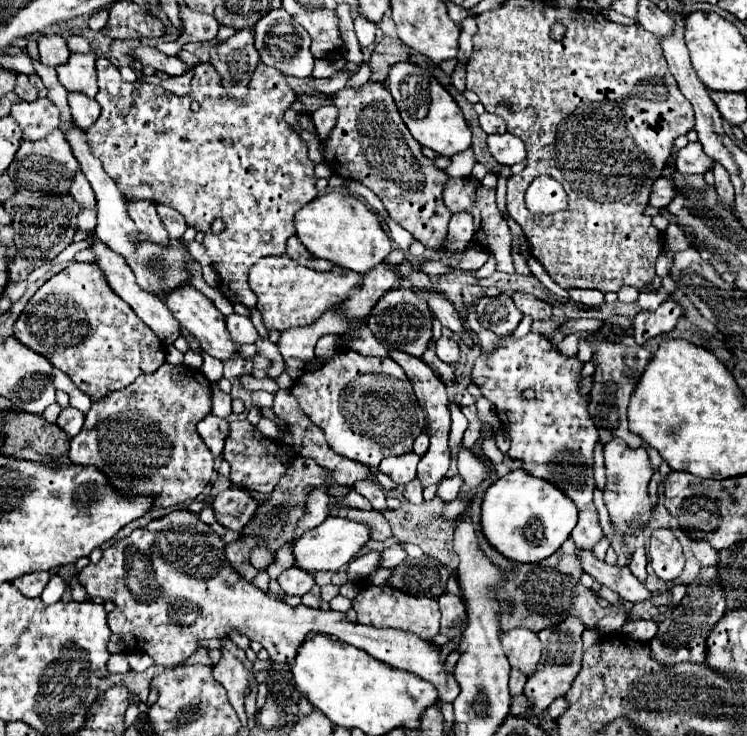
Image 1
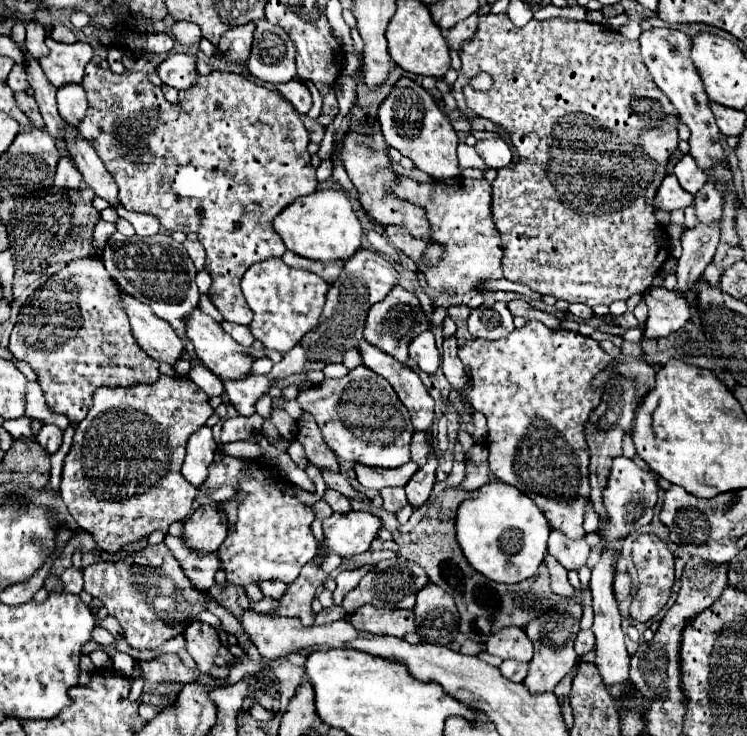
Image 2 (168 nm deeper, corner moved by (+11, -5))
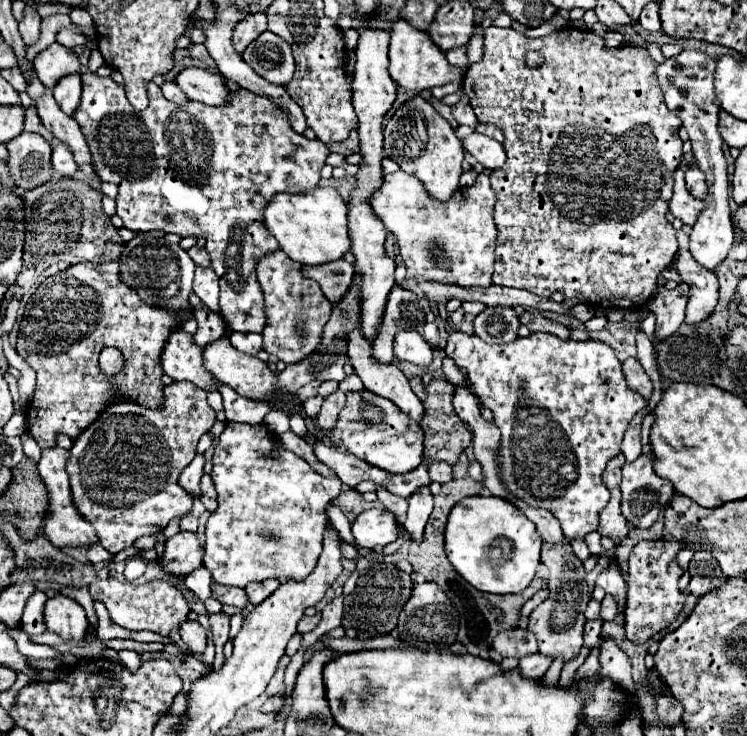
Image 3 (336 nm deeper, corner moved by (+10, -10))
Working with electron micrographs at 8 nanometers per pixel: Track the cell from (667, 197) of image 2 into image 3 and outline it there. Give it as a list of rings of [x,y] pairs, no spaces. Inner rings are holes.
[[[679,168],[675,172],[675,192],[673,192],[673,198],[669,202],[669,210],[675,218],[679,218],[683,224],[687,226],[693,226],[697,222],[697,214],[701,212],[701,206],[705,206],[705,202],[693,198],[687,188],[685,188],[685,182],[683,182],[683,176],[685,176],[685,168]]]

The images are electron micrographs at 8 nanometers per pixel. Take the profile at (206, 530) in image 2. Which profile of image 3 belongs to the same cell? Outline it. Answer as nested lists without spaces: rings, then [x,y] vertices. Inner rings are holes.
[[[179,532],[165,542],[165,552],[159,558],[159,566],[165,574],[187,576],[203,566],[203,548],[199,546],[197,534]]]

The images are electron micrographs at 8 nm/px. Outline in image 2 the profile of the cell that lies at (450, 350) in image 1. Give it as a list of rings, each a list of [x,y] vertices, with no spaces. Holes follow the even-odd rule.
[[[424,331],[420,333],[412,343],[410,343],[410,357],[416,361],[416,365],[426,371],[426,373],[434,373],[440,363],[442,363],[442,355],[436,347],[434,335],[432,331]]]

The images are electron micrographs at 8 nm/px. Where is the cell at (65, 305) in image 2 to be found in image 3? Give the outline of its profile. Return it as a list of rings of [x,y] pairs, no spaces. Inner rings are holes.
[[[81,262],[47,278],[33,292],[25,306],[25,316],[19,326],[19,338],[15,346],[19,356],[37,374],[35,394],[33,400],[27,404],[27,432],[35,438],[39,448],[53,448],[57,444],[57,434],[77,438],[95,422],[101,412],[109,408],[109,404],[117,396],[131,398],[139,406],[147,406],[153,410],[165,406],[161,384],[161,348],[165,348],[165,338],[169,338],[169,334],[179,326],[181,322],[175,314],[143,302],[139,294],[121,280],[119,262]],[[107,346],[115,346],[123,354],[123,368],[115,376],[107,376],[99,368],[99,354]]]

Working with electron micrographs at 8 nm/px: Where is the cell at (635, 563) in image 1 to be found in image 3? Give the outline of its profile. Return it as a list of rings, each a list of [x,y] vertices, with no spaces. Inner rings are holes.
[[[607,594],[601,602],[601,618],[603,620],[615,620],[617,618],[617,602],[611,594]]]

